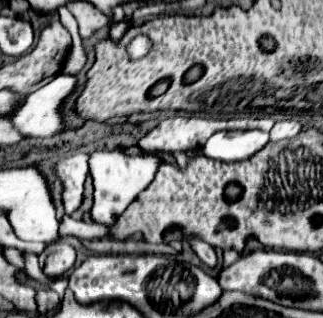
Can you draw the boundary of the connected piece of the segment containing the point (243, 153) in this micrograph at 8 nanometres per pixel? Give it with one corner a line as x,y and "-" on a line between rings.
258,129
246,131
219,131
209,137
201,149
205,157
221,163
247,161
257,151
261,151
269,141
269,133

